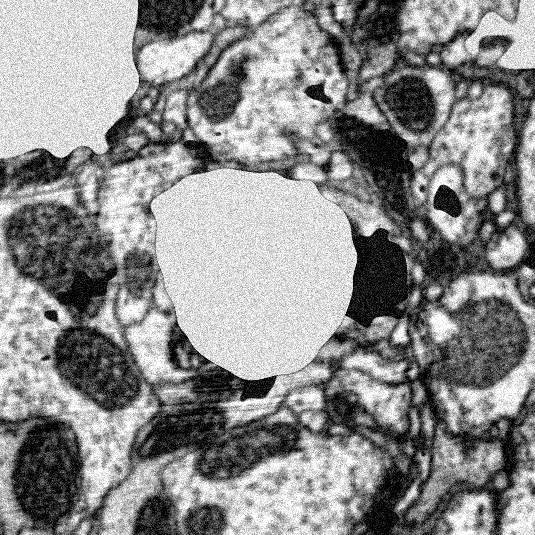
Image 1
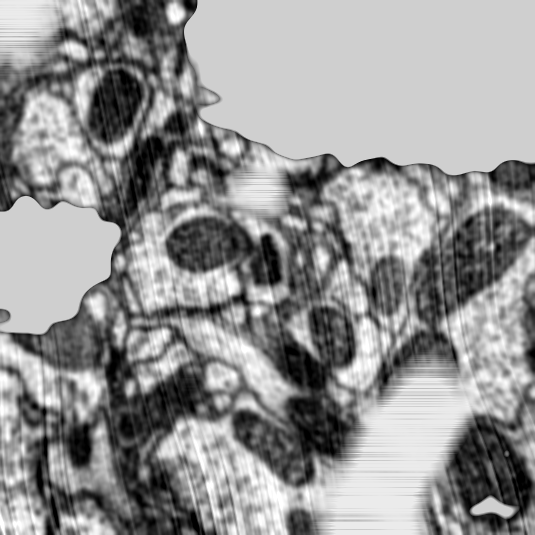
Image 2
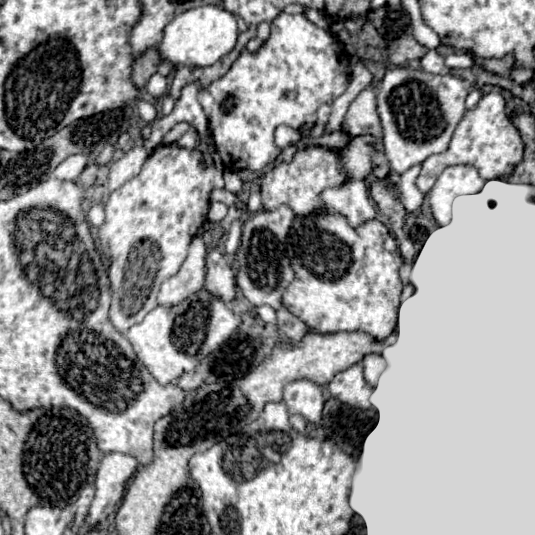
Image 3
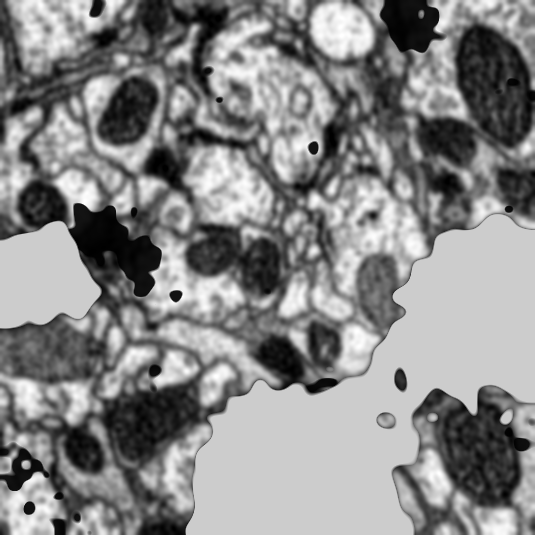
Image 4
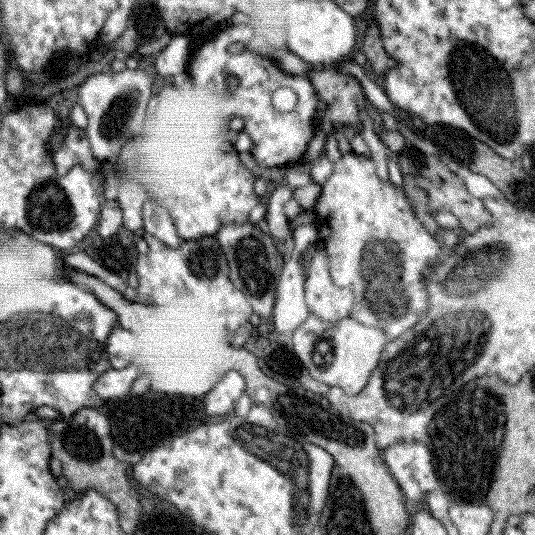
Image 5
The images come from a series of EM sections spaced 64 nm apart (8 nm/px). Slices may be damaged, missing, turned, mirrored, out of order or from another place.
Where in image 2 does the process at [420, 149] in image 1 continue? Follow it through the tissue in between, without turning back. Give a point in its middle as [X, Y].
[114, 168]

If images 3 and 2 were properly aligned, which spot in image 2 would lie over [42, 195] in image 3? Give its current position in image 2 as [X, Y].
[498, 202]

